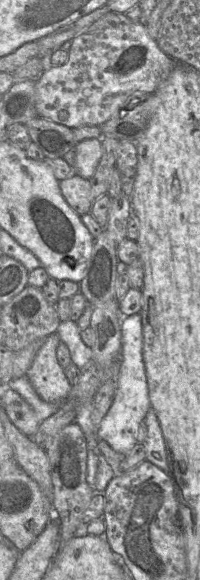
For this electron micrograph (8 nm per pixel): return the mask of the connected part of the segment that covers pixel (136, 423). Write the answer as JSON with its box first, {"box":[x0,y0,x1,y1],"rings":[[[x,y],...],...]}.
{"box":[98,313,151,455],"rings":[[[137,313],[124,317],[122,323],[122,350],[114,400],[98,426],[98,439],[107,442],[116,452],[127,455],[137,444],[140,424],[150,409],[151,403],[143,359],[142,317],[140,313]]]}

